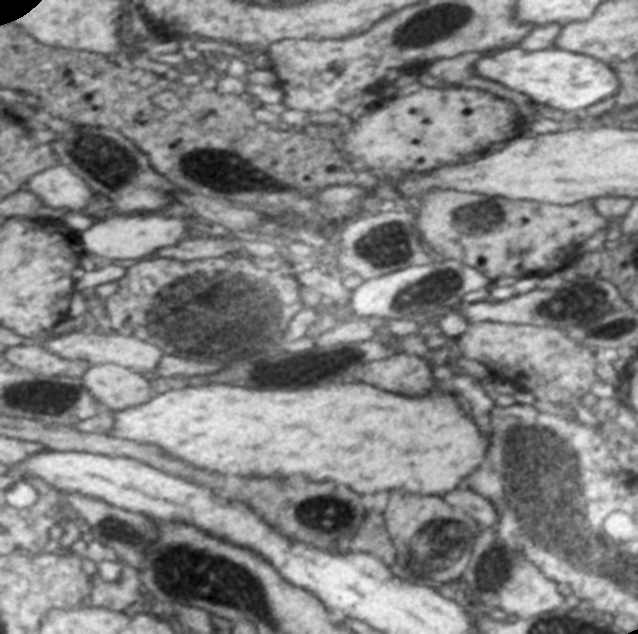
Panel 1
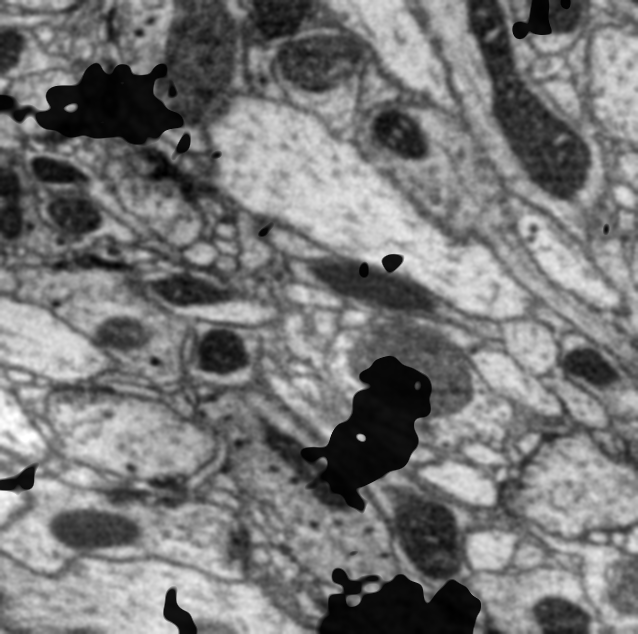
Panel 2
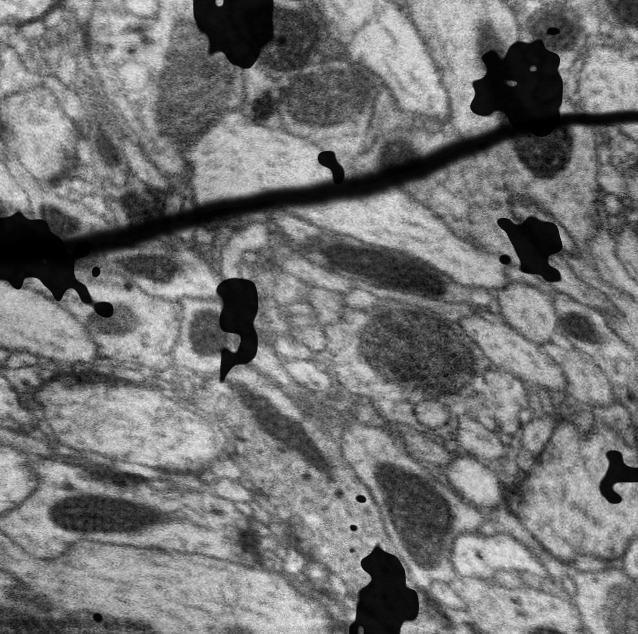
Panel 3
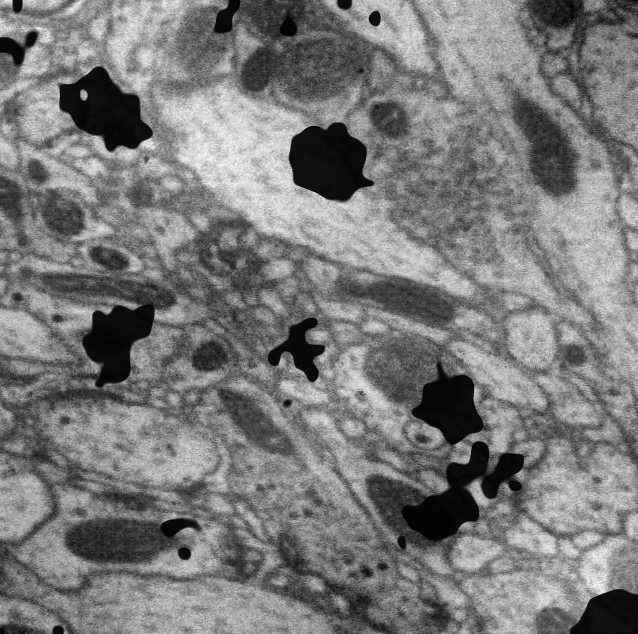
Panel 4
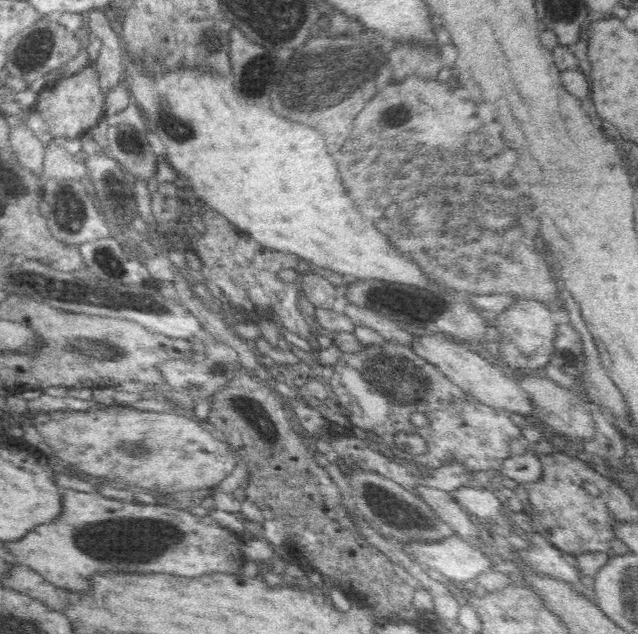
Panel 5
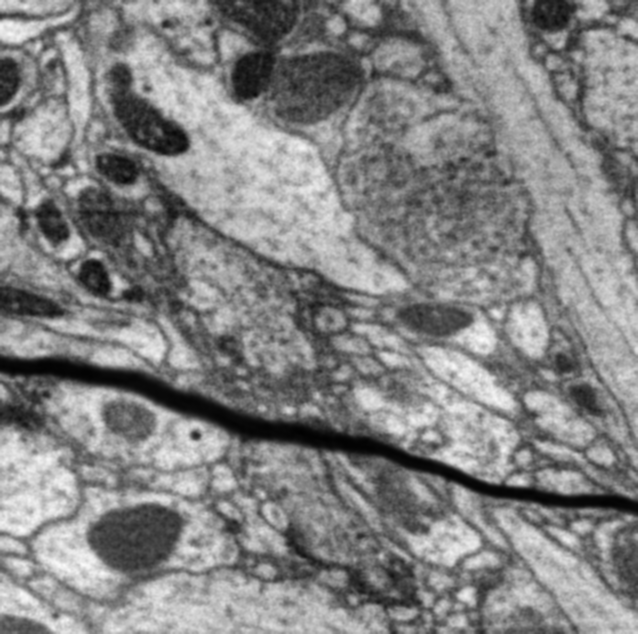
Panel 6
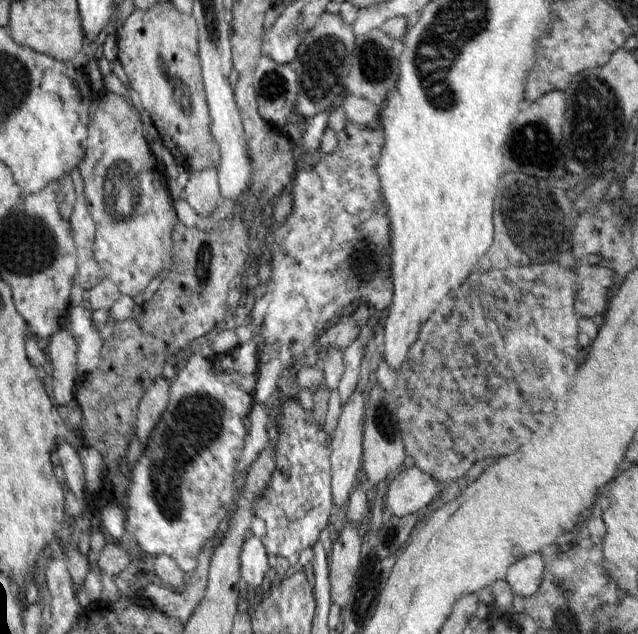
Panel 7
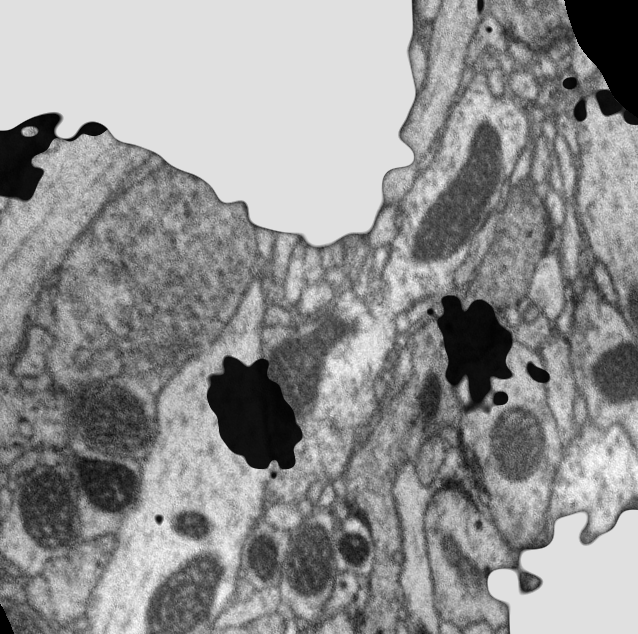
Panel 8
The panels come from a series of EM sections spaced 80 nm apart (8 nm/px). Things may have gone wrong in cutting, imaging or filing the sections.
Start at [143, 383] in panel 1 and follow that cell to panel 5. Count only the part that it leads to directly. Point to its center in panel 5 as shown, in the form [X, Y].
[529, 335]

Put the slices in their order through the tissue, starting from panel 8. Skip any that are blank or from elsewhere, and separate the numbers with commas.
8, 7, 6, 5, 4, 3, 2, 1

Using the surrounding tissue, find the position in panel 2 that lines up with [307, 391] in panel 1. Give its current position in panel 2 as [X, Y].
[364, 257]

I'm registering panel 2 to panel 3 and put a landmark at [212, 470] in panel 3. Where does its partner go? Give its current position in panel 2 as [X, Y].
[205, 483]

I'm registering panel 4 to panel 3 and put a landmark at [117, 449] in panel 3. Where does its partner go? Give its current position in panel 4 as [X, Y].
[118, 466]

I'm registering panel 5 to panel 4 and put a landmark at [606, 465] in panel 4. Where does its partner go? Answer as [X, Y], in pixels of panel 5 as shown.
[608, 479]

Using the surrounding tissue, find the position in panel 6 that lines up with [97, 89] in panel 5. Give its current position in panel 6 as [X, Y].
[71, 110]

